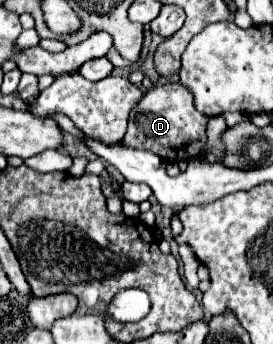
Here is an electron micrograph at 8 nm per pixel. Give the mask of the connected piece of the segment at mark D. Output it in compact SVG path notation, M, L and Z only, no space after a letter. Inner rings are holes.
M164 83L154 85L144 93L138 105L130 111L128 129L124 135L124 143L128 147L148 149L168 161L178 159L196 159L204 153L206 145L206 123L208 117L200 115L192 103L192 95L180 87L180 83Z

